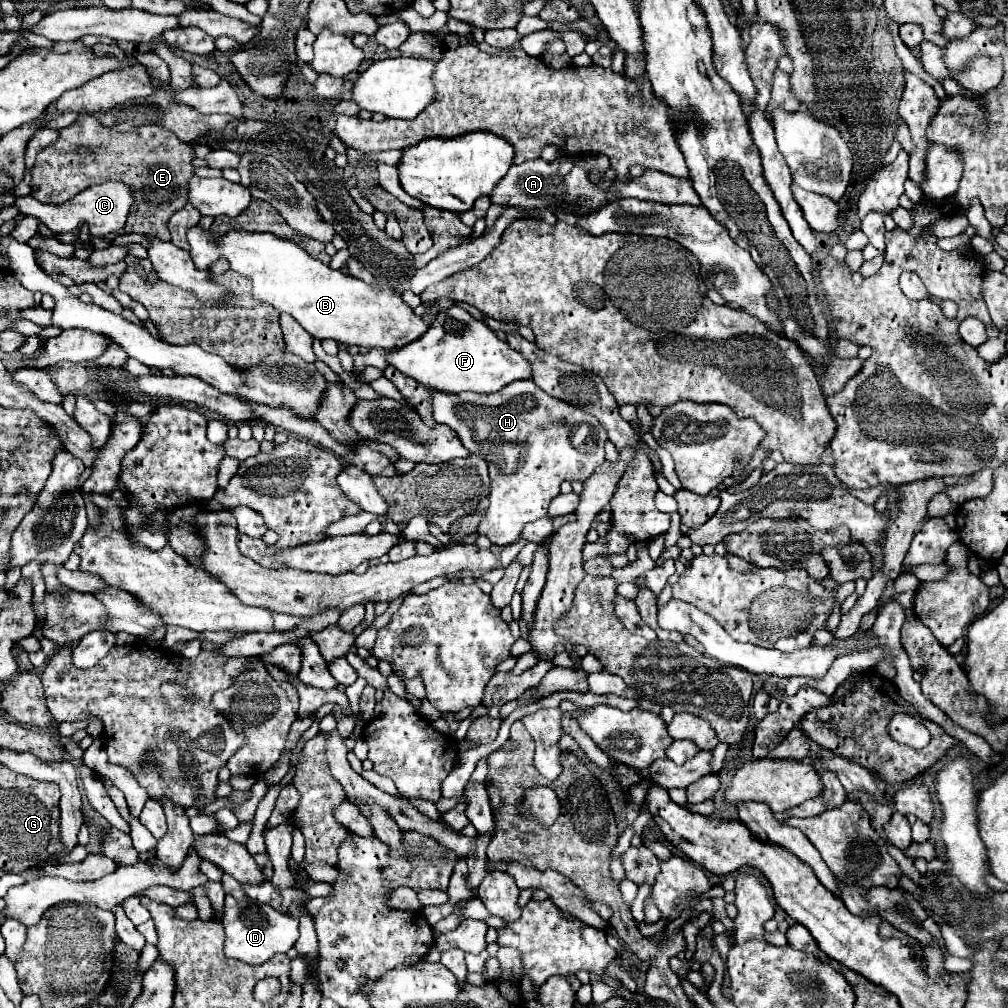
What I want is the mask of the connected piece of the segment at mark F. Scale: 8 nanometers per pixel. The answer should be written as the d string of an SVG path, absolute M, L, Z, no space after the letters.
M458 305L438 311L430 329L420 339L390 353L388 363L418 383L448 393L496 393L512 381L532 379L530 361L506 341L498 339L484 321L478 321Z

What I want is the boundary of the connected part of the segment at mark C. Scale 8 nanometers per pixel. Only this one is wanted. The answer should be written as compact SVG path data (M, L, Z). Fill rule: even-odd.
M110 181L110 183L102 183L102 185L92 185L90 189L82 191L78 197L74 197L62 205L46 205L46 203L40 203L38 199L26 195L26 197L18 197L10 207L18 209L18 213L22 213L22 215L32 215L32 217L40 219L52 231L72 231L80 223L88 223L88 231L92 237L104 237L104 235L116 233L124 227L130 207L134 203L136 203L136 199L134 199L134 191L130 185Z

